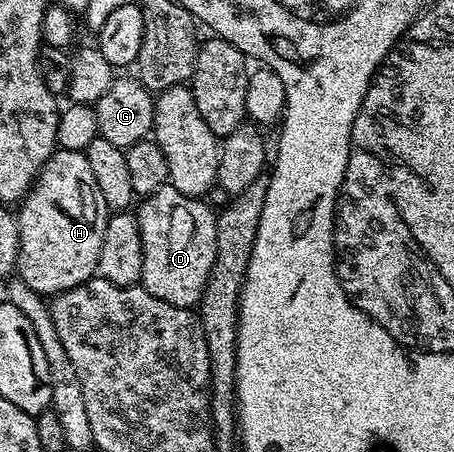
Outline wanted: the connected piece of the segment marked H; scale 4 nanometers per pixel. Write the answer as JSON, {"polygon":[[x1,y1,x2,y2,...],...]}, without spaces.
{"polygon":[[57,149,51,160,40,169,40,175,33,182,28,195,19,203,18,209,20,255,16,261,16,269,18,278,32,290,36,290,41,296,55,296,90,280,97,273,104,223,110,211,96,191,94,171,90,169,90,160,86,160,84,151]]}

